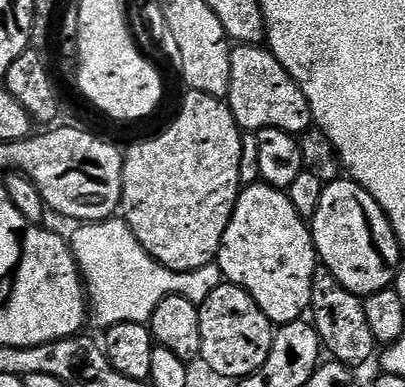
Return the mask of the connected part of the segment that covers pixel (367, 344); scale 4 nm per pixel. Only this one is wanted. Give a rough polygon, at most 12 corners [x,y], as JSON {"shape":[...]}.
{"shape":[[318,267],[311,323],[324,351],[357,370],[379,348],[365,300]]}

